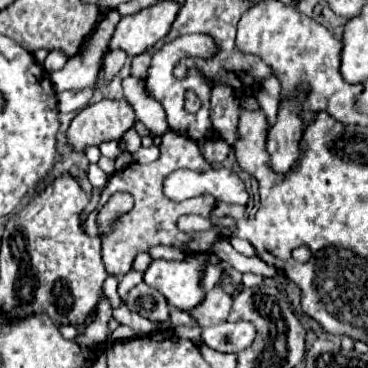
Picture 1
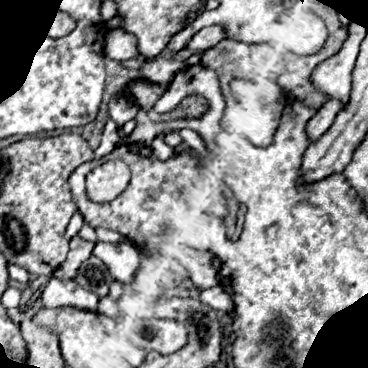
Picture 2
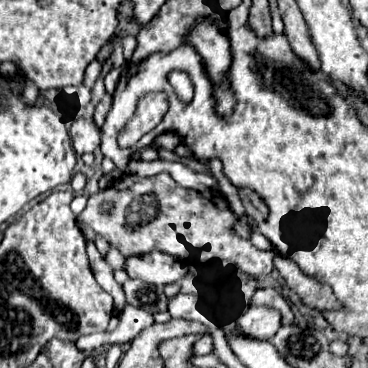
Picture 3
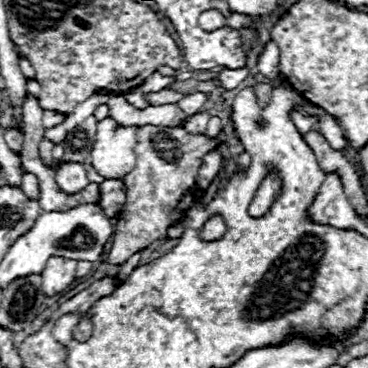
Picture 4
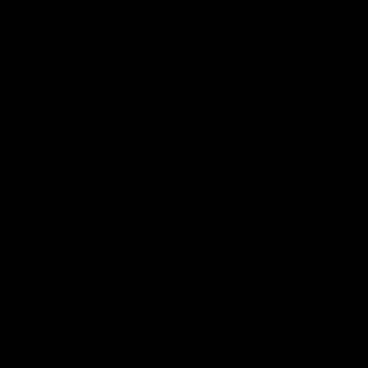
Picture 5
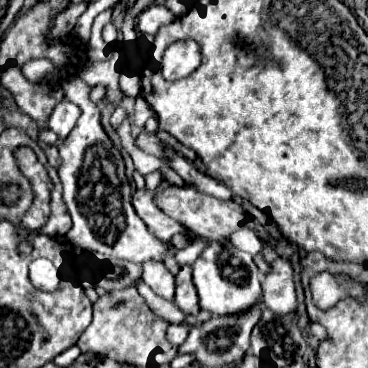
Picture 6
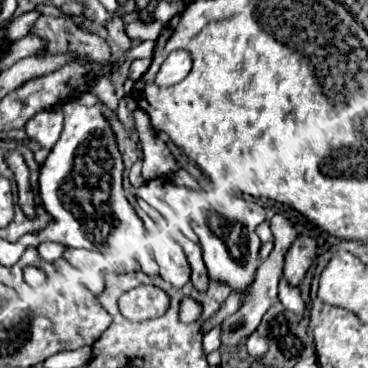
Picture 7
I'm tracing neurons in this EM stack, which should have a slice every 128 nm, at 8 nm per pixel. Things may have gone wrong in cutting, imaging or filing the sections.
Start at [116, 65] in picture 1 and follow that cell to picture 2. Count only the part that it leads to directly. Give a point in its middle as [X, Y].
[210, 36]

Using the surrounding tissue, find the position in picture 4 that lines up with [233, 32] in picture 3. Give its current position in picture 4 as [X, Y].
[318, 232]

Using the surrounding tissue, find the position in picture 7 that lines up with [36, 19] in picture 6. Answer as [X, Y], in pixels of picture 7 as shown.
[28, 21]

